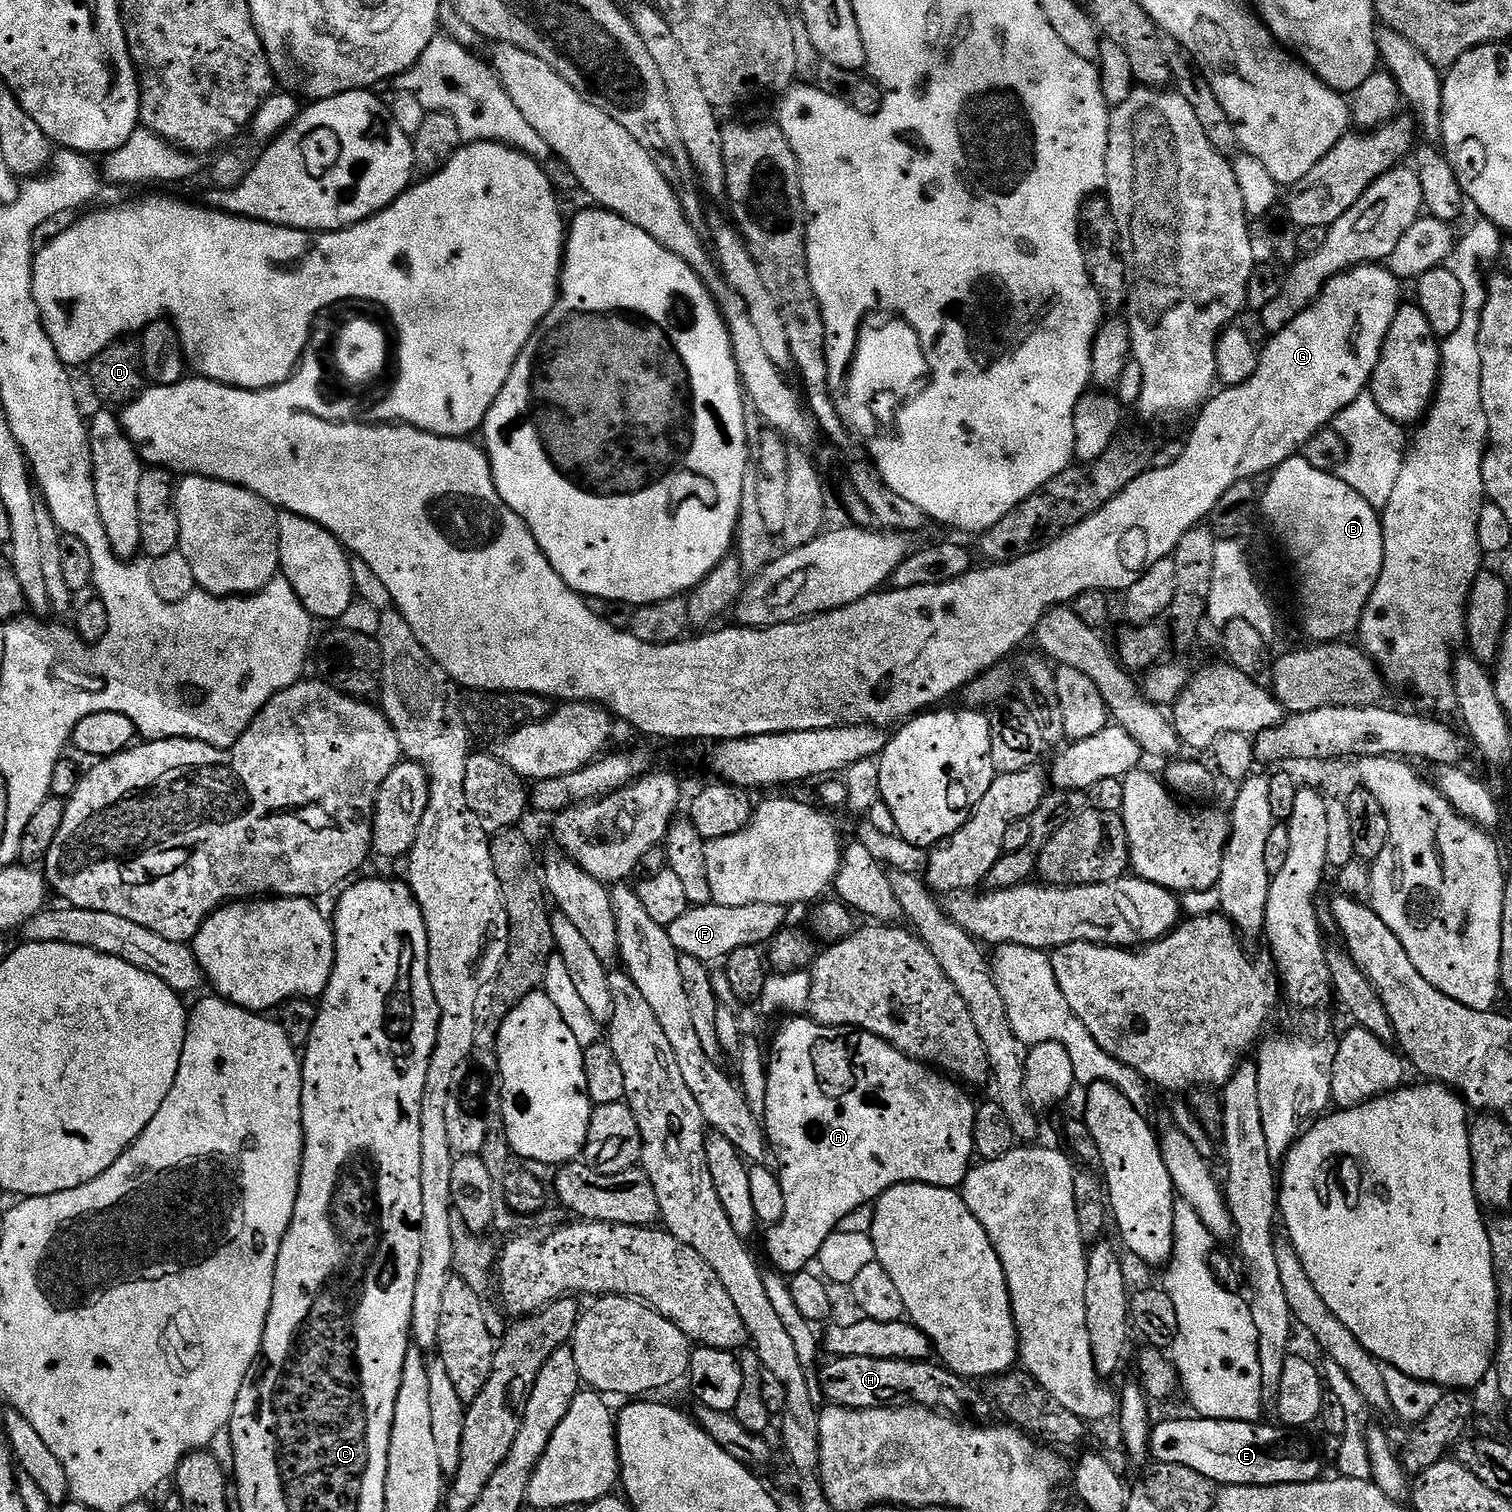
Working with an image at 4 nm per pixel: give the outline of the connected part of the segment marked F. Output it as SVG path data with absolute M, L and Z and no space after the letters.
M697 904L689 906L686 914L667 925L670 942L674 942L681 956L698 958L705 962L723 961L739 947L757 947L769 943L773 936L785 927L783 904L747 904L746 906L722 906L721 904Z

